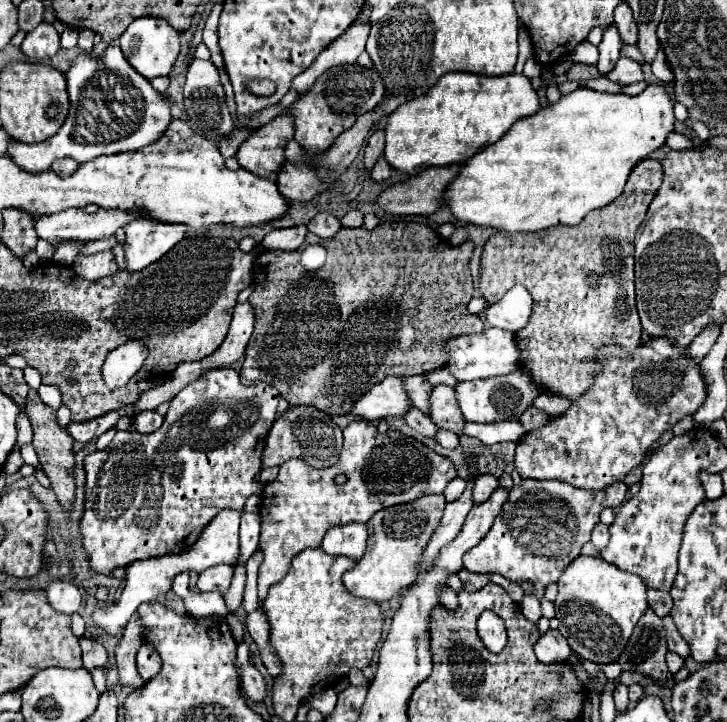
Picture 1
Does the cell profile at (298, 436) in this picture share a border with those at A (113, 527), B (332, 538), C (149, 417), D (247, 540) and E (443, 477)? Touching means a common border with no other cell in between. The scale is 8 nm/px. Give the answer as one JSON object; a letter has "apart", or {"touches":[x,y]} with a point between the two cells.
{"A":{"touches":[264,443]},"B":"apart","C":"apart","D":"apart","E":{"touches":[316,467]}}

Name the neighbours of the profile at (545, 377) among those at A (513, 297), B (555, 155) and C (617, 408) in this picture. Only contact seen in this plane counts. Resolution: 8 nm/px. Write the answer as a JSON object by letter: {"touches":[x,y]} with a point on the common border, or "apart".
{"A":{"touches":[531,304]},"B":{"touches":[585,214]},"C":{"touches":[621,345]}}

